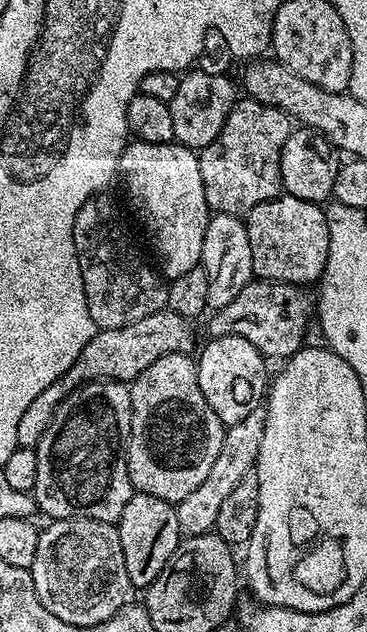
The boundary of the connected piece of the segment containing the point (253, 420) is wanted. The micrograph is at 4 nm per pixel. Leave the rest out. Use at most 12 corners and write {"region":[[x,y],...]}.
{"region":[[264,411],[225,430],[194,493],[175,504],[181,536],[206,535],[255,468]]}

